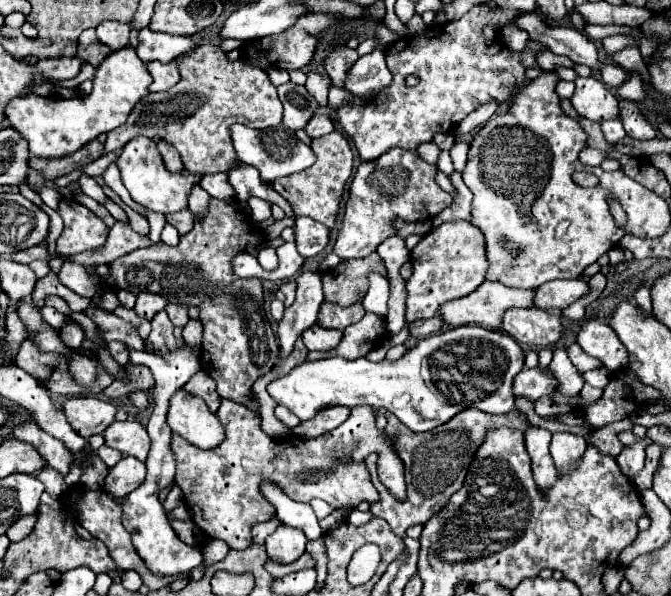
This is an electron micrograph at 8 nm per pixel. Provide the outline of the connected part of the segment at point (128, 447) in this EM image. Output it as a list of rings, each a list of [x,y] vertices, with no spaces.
[[[116,421],[104,431],[106,445],[112,449],[118,449],[130,457],[136,457],[138,461],[146,461],[150,451],[150,437],[142,423],[138,421]]]

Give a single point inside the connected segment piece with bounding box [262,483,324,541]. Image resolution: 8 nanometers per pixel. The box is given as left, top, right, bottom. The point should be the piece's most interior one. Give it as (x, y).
(300, 515)

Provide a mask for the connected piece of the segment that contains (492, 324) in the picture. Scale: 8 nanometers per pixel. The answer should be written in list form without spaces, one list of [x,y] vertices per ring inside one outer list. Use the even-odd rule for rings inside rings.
[[[484,281],[468,297],[444,303],[440,307],[440,315],[442,315],[444,323],[450,325],[450,327],[458,327],[458,325],[482,325],[482,327],[488,327],[488,329],[500,329],[504,311],[514,309],[514,307],[524,307],[526,309],[526,307],[532,307],[532,305],[534,305],[534,291],[530,291],[530,289],[510,289],[510,287],[504,287],[502,283]]]

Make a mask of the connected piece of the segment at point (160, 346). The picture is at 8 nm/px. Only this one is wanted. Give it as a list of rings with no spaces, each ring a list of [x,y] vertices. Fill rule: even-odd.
[[[164,309],[158,311],[152,319],[152,331],[150,331],[150,343],[154,345],[158,355],[162,355],[162,353],[166,353],[178,345],[172,331],[174,331],[174,325],[170,323],[166,311]]]

